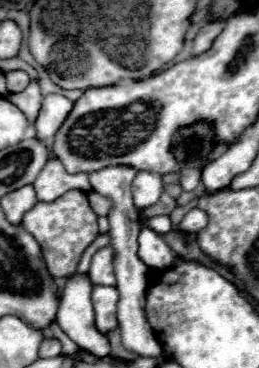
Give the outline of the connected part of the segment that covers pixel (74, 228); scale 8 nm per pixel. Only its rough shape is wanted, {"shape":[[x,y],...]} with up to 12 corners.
{"shape":[[78,189],[36,203],[22,227],[52,277],[76,273],[98,235]]}

